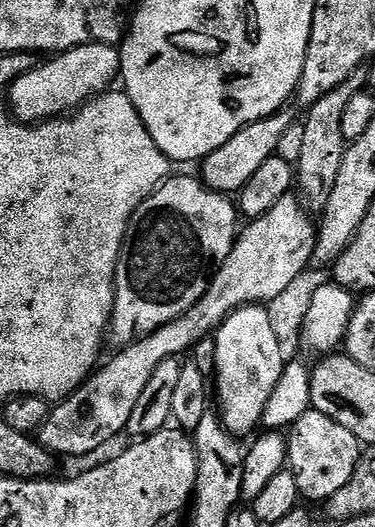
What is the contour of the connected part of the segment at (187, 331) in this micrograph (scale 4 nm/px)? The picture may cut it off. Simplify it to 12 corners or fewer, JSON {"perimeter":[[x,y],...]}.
{"perimeter":[[284,195],[240,228],[199,302],[120,348],[41,426],[57,457],[124,436],[151,373],[312,264]]}

